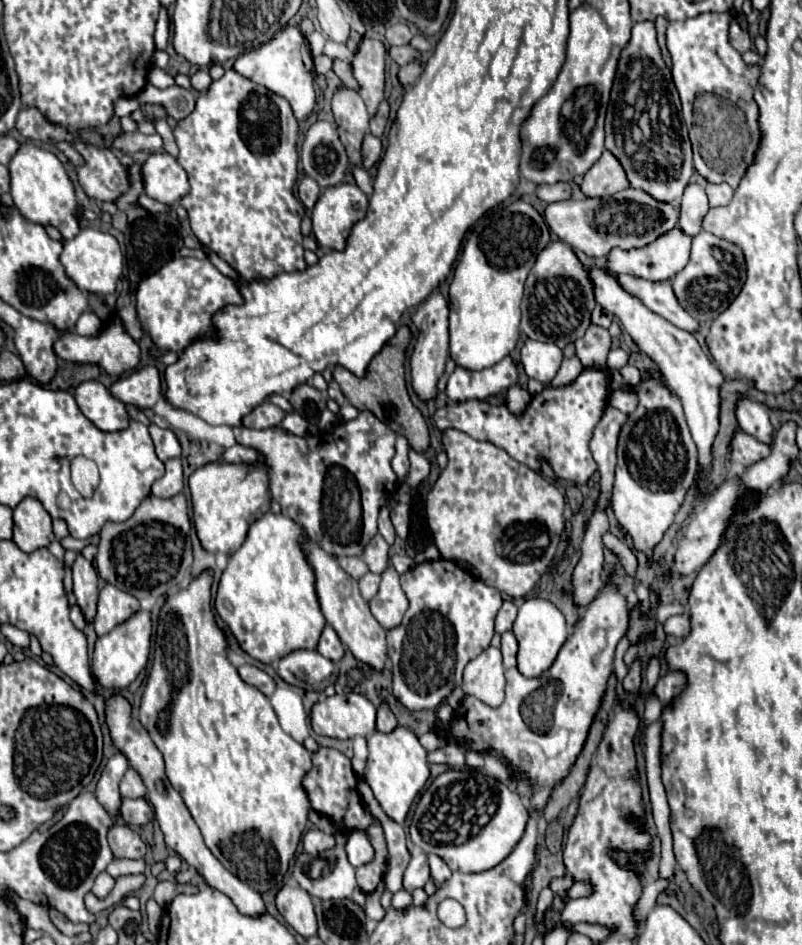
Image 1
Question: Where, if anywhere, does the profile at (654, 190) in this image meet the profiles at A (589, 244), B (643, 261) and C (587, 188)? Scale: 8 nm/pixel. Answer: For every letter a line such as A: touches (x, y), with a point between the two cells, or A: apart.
A: touches (651, 196)
B: apart
C: touches (620, 165)

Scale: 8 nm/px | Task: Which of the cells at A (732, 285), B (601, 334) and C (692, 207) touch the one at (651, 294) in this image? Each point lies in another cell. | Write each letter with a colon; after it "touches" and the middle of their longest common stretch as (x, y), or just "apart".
A: touches (681, 305)
B: apart
C: apart

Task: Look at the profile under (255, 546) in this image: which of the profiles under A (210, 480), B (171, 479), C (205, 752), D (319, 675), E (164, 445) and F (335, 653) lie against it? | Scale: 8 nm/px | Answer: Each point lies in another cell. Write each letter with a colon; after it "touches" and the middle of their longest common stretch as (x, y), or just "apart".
A: touches (246, 532)
B: apart
C: touches (212, 602)
D: touches (293, 651)
E: apart
F: touches (320, 635)

